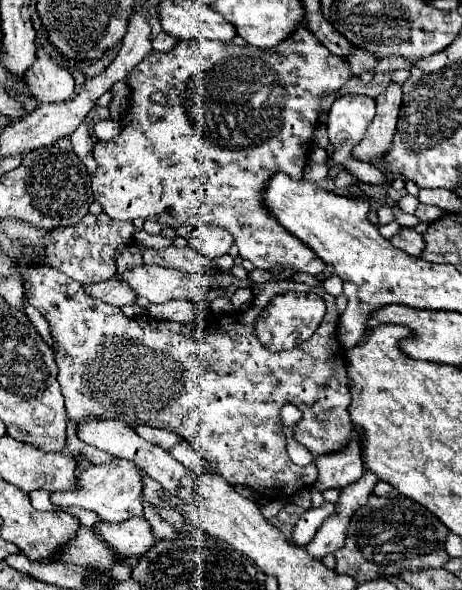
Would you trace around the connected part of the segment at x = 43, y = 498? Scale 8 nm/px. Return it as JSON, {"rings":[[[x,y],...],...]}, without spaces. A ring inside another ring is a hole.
{"rings":[[[33,490],[29,496],[31,496],[31,504],[33,504],[37,510],[67,510],[67,508],[53,506],[51,500],[49,500],[49,492],[47,492],[47,490]]]}

